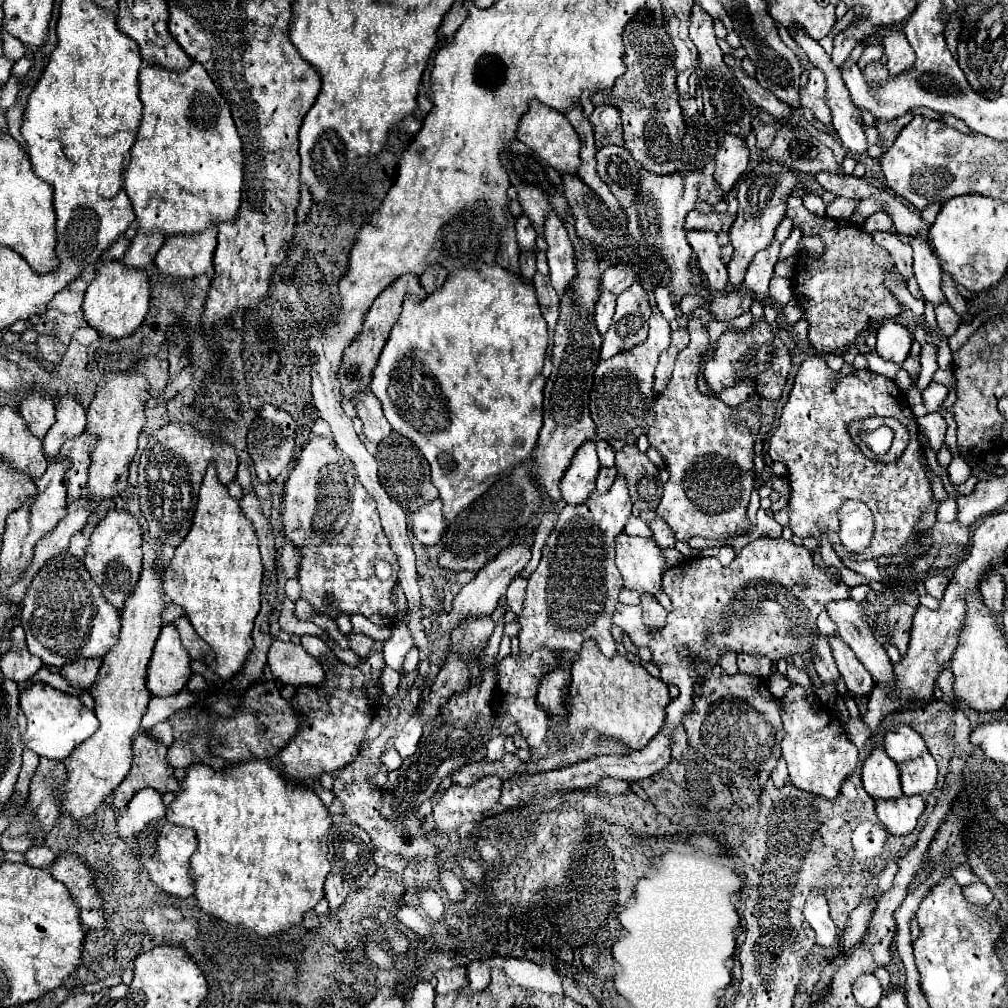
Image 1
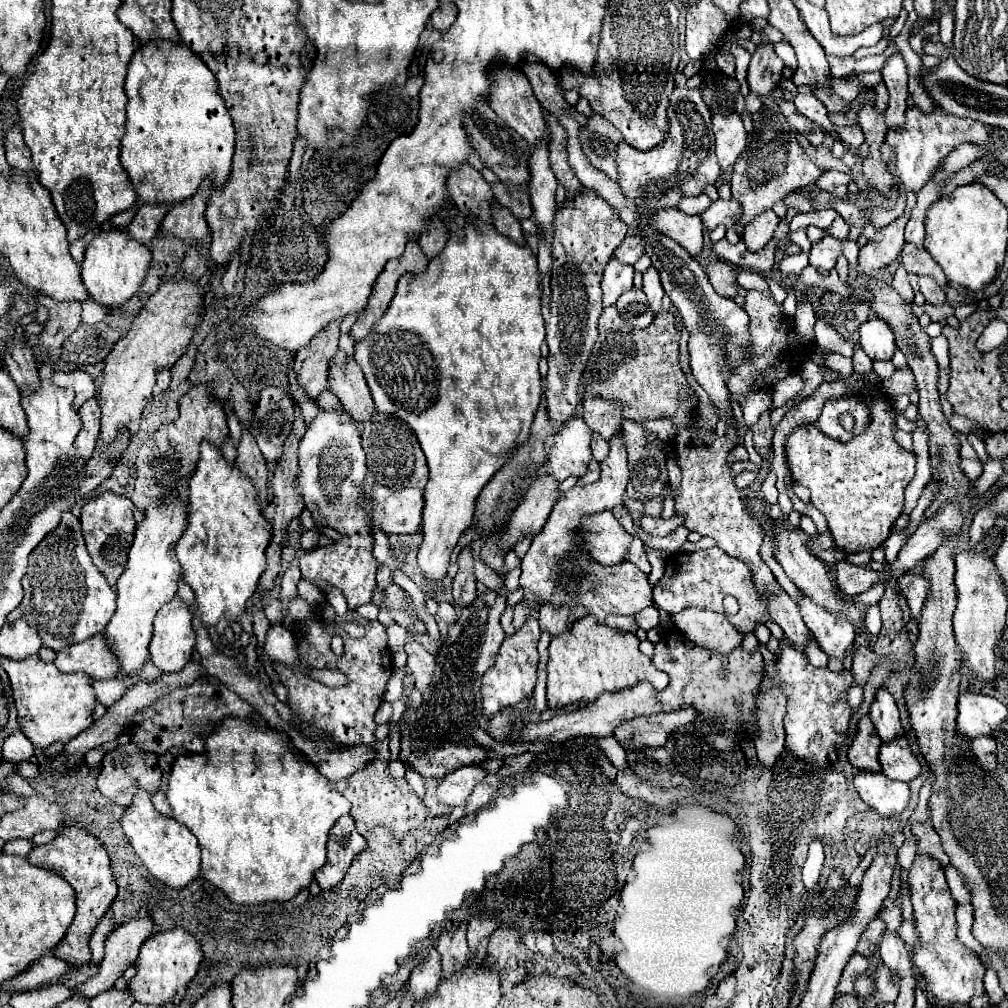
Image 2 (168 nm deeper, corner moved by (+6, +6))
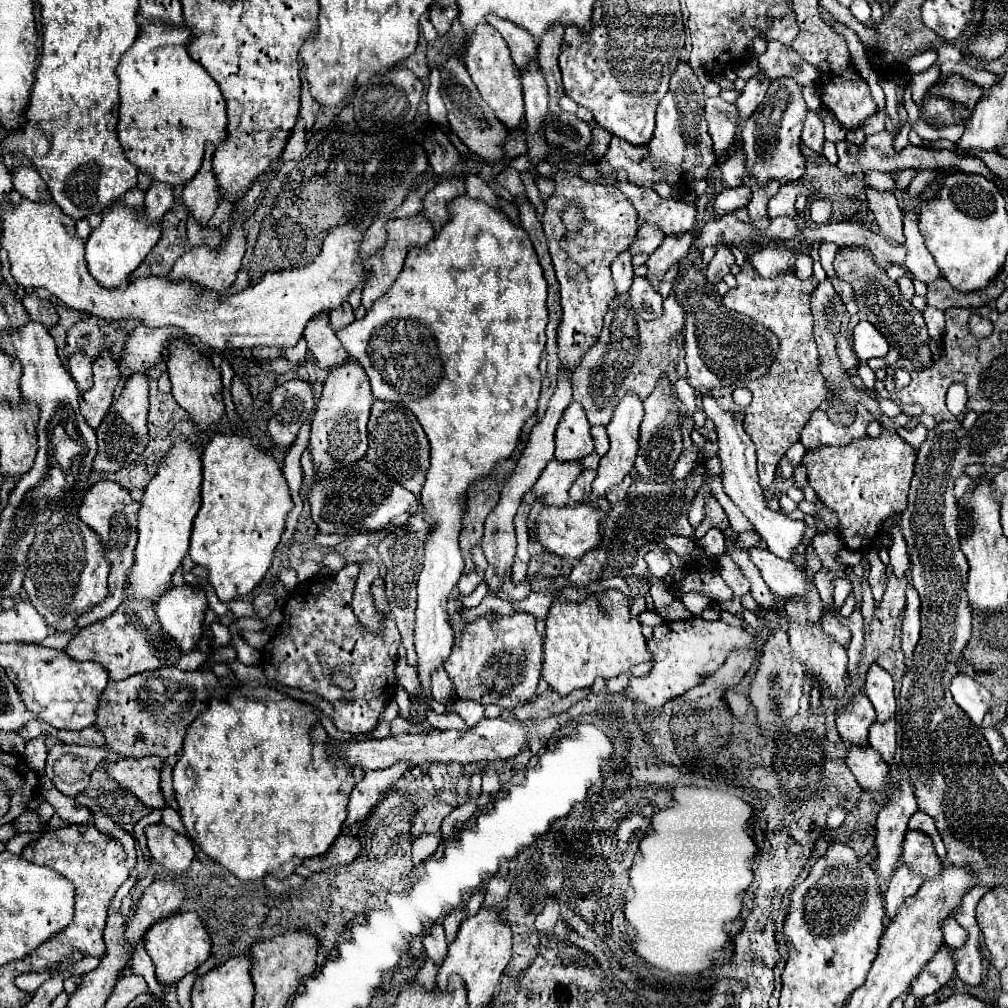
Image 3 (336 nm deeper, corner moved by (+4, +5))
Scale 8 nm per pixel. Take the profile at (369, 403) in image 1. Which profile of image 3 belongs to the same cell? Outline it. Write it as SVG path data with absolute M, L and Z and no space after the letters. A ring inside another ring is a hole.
M322 314L322 318L314 318L314 322L310 322L310 326L306 328L304 338L308 342L308 350L318 360L318 366L322 370L330 372L332 368L348 360L348 352L342 348L340 340L328 324L328 314Z

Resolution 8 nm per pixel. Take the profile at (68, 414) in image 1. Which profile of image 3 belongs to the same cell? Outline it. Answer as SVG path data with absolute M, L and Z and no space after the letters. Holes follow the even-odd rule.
M74 354L68 360L68 372L76 380L80 392L90 390L92 386L92 360L86 358L84 354Z

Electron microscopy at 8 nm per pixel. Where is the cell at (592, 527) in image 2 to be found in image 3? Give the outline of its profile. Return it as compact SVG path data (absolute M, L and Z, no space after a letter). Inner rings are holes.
M578 504L578 506L564 506L564 508L542 508L538 522L536 522L536 532L540 544L552 552L558 554L560 558L566 560L580 560L588 550L594 550L602 544L602 534L600 534L600 514L594 506L590 504Z

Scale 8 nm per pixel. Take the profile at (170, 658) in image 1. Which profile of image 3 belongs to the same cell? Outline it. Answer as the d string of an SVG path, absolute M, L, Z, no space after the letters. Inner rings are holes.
M190 584L170 588L170 594L156 606L162 630L174 640L180 652L190 652L202 636L202 620L208 608L204 590Z

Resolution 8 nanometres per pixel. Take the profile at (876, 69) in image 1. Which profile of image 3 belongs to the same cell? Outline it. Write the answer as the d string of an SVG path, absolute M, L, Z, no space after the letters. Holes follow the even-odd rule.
M866 188L866 198L870 204L870 210L876 216L876 222L880 224L882 232L892 238L894 242L902 244L904 234L902 234L902 208L898 206L898 200L892 190L876 190L876 188Z

